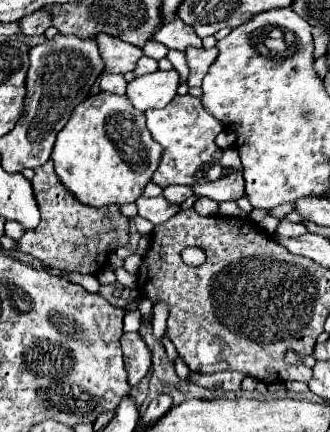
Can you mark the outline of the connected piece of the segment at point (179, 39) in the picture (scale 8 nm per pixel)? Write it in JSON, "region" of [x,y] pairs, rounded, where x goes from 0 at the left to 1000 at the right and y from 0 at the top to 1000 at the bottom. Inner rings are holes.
{"region":[[[542,39],[524,44],[518,53],[500,53],[464,86],[470,95],[494,100],[512,113],[542,113],[561,118],[561,109],[585,104],[585,109],[609,109],[609,90],[603,81],[585,72],[579,58],[555,53]]]}

